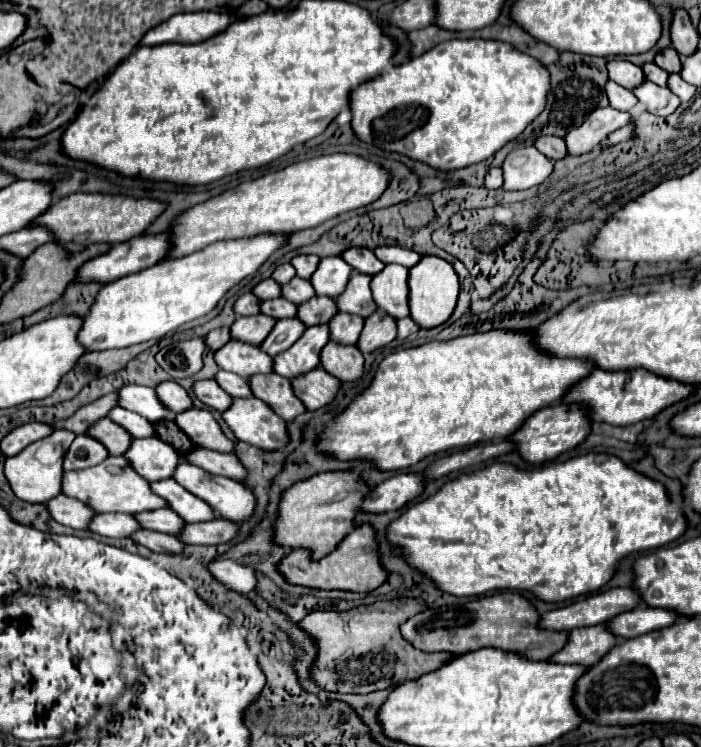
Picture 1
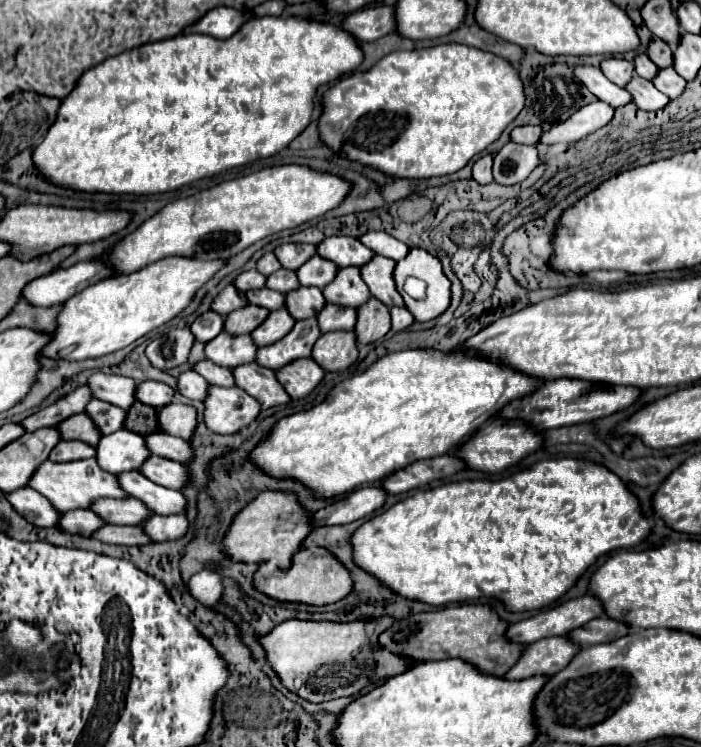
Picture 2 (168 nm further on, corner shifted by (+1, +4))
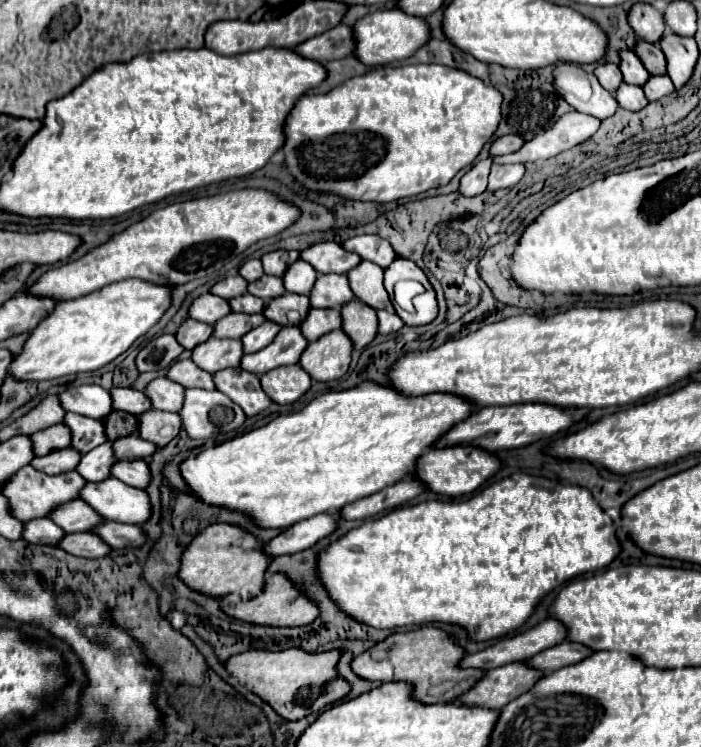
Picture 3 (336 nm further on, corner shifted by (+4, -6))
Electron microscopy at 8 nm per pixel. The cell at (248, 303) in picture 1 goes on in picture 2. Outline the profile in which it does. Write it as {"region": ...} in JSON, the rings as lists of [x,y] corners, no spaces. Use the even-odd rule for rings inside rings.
{"region":[[[227,285],[219,293],[219,297],[213,301],[211,309],[217,311],[219,315],[227,315],[227,313],[231,313],[235,309],[241,309],[243,305],[249,305],[245,293],[239,293],[239,289],[235,289],[235,285]]]}

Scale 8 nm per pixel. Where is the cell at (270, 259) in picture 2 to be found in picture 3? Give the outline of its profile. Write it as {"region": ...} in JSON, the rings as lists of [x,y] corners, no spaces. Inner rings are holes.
{"region":[[[248,259],[248,261],[238,269],[238,273],[240,273],[246,281],[254,281],[254,279],[260,279],[260,277],[264,275],[260,259]]]}

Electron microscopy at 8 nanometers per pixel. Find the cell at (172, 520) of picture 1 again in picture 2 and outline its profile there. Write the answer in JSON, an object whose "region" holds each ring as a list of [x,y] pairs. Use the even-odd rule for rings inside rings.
{"region":[[[99,499],[91,505],[91,509],[113,525],[143,525],[147,517],[153,515],[147,513],[143,501],[135,499]]]}

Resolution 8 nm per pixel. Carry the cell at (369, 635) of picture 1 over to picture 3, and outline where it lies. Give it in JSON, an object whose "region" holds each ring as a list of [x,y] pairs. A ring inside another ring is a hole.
{"region":[[[302,649],[286,651],[246,651],[230,657],[224,667],[230,677],[242,681],[246,689],[256,693],[266,701],[282,719],[298,721],[310,713],[318,713],[328,705],[340,701],[348,691],[348,683],[338,677],[336,663],[340,659],[338,651],[326,653],[306,653]]]}

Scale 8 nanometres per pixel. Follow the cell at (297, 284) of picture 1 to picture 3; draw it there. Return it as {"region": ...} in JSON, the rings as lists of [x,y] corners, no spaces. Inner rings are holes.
{"region":[[[262,275],[262,279],[256,279],[252,283],[248,283],[248,293],[256,295],[264,301],[270,301],[274,297],[280,297],[286,293],[282,279],[280,277],[272,277],[272,275]]]}

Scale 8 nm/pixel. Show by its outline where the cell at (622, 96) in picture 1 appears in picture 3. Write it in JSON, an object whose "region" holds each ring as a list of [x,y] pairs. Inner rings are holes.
{"region":[[[558,63],[552,75],[558,95],[576,111],[588,113],[600,121],[616,113],[618,103],[614,95],[598,83],[594,73],[586,73],[574,63]]]}

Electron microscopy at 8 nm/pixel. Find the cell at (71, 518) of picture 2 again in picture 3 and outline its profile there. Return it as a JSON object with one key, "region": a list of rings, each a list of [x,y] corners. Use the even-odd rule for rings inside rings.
{"region":[[[32,519],[24,523],[24,541],[40,543],[40,545],[58,545],[64,537],[64,531],[56,527],[50,519]]]}

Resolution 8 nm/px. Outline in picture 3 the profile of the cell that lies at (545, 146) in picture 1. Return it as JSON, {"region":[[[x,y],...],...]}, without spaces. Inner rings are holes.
{"region":[[[506,135],[506,137],[500,137],[500,139],[496,139],[496,141],[492,143],[492,147],[490,147],[490,155],[496,157],[496,155],[514,153],[514,151],[518,151],[522,145],[524,145],[522,137],[518,137],[518,135]]]}

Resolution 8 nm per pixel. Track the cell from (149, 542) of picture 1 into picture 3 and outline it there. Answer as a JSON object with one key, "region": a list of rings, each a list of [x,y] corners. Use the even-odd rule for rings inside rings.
{"region":[[[88,531],[64,535],[58,547],[68,551],[70,555],[80,555],[80,557],[104,557],[110,553],[110,547],[98,535],[88,533]]]}

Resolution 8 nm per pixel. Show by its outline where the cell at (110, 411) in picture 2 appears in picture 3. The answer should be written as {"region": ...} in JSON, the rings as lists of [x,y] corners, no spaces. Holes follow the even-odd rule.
{"region":[[[66,413],[64,425],[70,427],[72,447],[76,451],[80,451],[82,455],[92,451],[94,447],[98,447],[98,445],[102,445],[106,441],[104,425],[98,419],[90,419],[90,417],[76,415],[76,413]]]}

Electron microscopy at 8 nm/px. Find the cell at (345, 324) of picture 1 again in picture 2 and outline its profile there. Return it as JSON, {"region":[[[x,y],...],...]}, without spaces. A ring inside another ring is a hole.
{"region":[[[327,303],[323,307],[323,311],[317,315],[317,321],[319,321],[321,333],[353,331],[355,329],[355,321],[357,321],[357,311],[349,309],[349,307]]]}

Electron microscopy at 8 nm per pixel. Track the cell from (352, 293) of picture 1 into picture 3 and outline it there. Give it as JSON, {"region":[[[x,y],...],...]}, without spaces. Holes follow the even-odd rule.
{"region":[[[318,275],[314,289],[310,293],[312,307],[336,307],[340,309],[344,303],[352,301],[354,293],[348,285],[346,275]]]}

